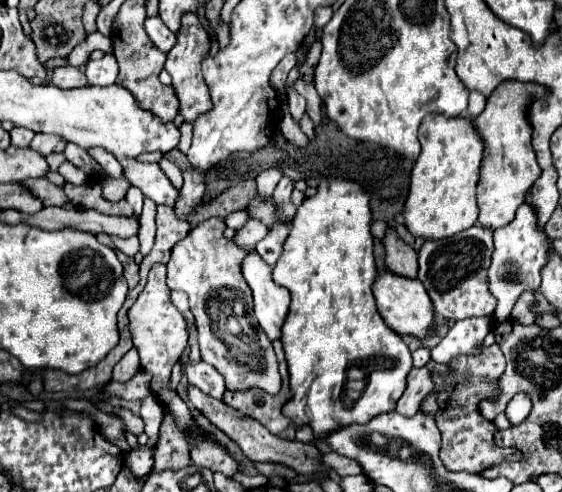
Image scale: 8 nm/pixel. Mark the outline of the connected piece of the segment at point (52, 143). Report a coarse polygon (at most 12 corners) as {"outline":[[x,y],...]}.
{"outline":[[36,135],[30,143],[44,155],[62,153],[64,137]]}

